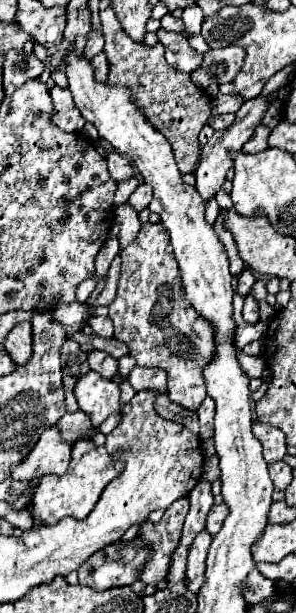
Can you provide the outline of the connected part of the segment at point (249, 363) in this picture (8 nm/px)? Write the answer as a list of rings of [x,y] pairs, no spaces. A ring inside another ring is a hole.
[[[240,345],[240,353],[238,353],[238,363],[242,367],[242,371],[246,371],[246,377],[248,379],[254,379],[254,377],[262,377],[262,371],[266,367],[264,359],[262,357],[250,357],[242,351],[242,345]]]

